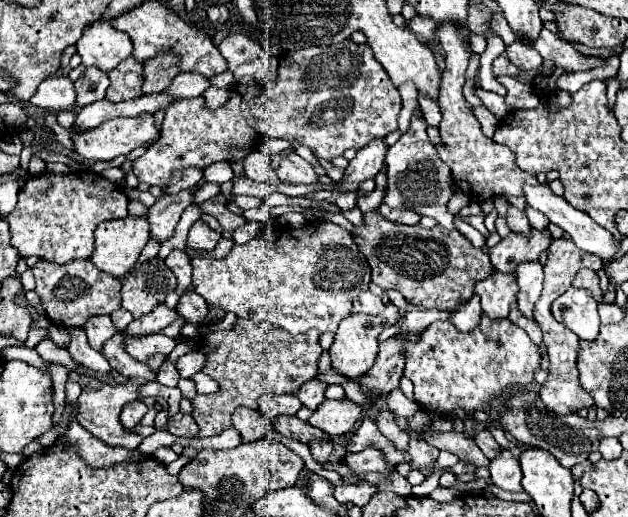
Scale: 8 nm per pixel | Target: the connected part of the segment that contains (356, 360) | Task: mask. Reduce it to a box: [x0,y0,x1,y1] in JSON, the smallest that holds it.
[330,305,400,379]

